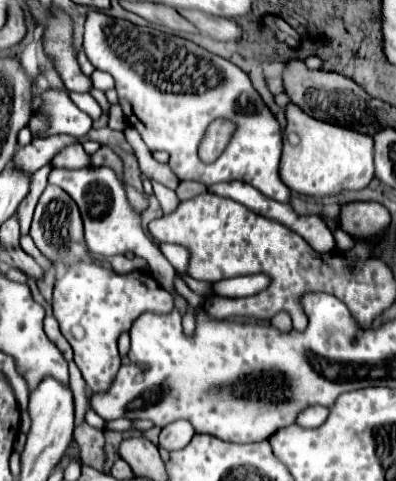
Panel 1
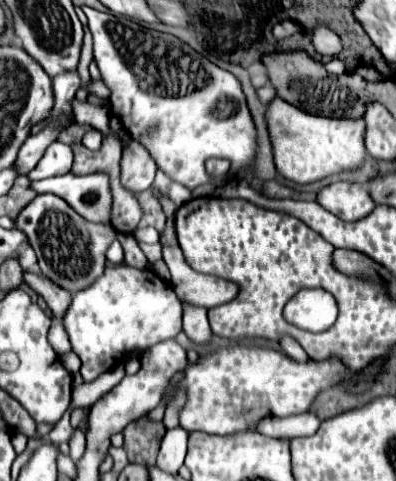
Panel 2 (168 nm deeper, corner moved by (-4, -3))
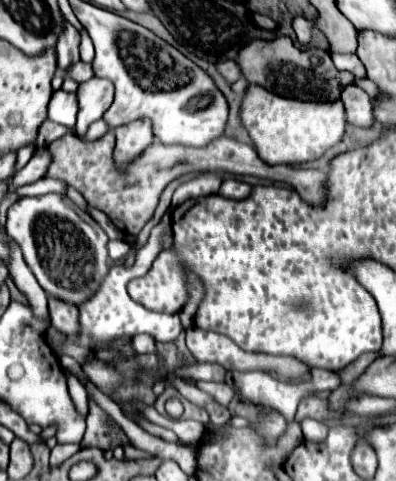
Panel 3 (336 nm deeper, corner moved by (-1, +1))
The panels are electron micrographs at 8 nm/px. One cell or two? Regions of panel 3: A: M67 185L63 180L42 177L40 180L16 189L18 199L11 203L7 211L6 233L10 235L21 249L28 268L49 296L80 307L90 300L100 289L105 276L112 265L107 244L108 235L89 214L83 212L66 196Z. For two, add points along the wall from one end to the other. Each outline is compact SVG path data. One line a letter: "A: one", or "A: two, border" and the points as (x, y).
A: two, border (65, 195), (63, 193), (51, 192), (36, 196), (19, 197)

